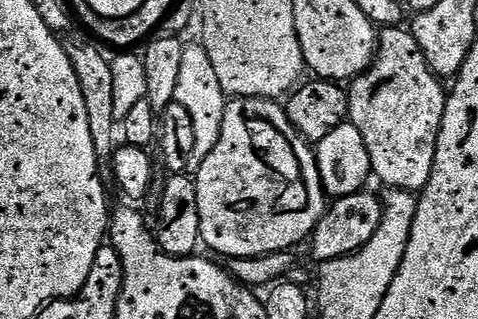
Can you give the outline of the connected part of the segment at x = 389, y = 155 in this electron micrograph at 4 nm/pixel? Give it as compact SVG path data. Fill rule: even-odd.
M386 26L378 32L378 46L374 61L349 85L349 123L360 130L364 146L368 146L370 166L375 177L379 176L391 189L403 189L417 193L426 187L434 169L434 159L438 149L438 135L442 129L442 119L446 113L447 89L442 89L443 81L435 76L426 55L416 42L413 31L402 26Z

